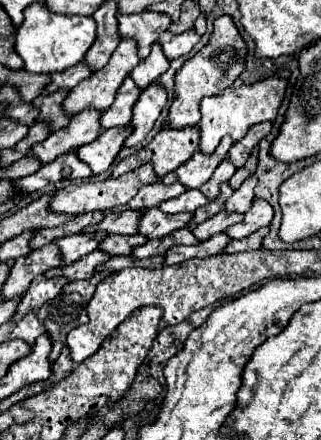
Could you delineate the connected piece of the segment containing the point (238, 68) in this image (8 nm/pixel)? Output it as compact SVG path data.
M221 16L215 20L213 34L209 38L209 44L203 46L193 58L189 58L181 70L175 74L175 96L169 108L169 126L171 128L185 128L185 126L195 126L199 122L199 102L205 96L215 96L229 88L237 76L245 70L245 56L247 56L247 46L245 40L241 38L235 22L231 16Z

